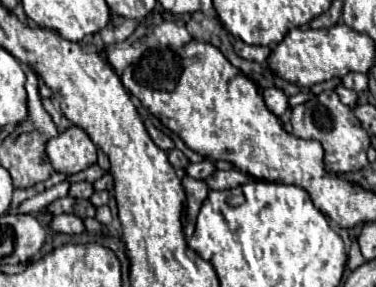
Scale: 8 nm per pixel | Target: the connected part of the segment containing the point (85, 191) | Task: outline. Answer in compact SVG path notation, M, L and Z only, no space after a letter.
M74 182L70 186L70 196L74 198L90 198L94 194L94 186L90 182Z

